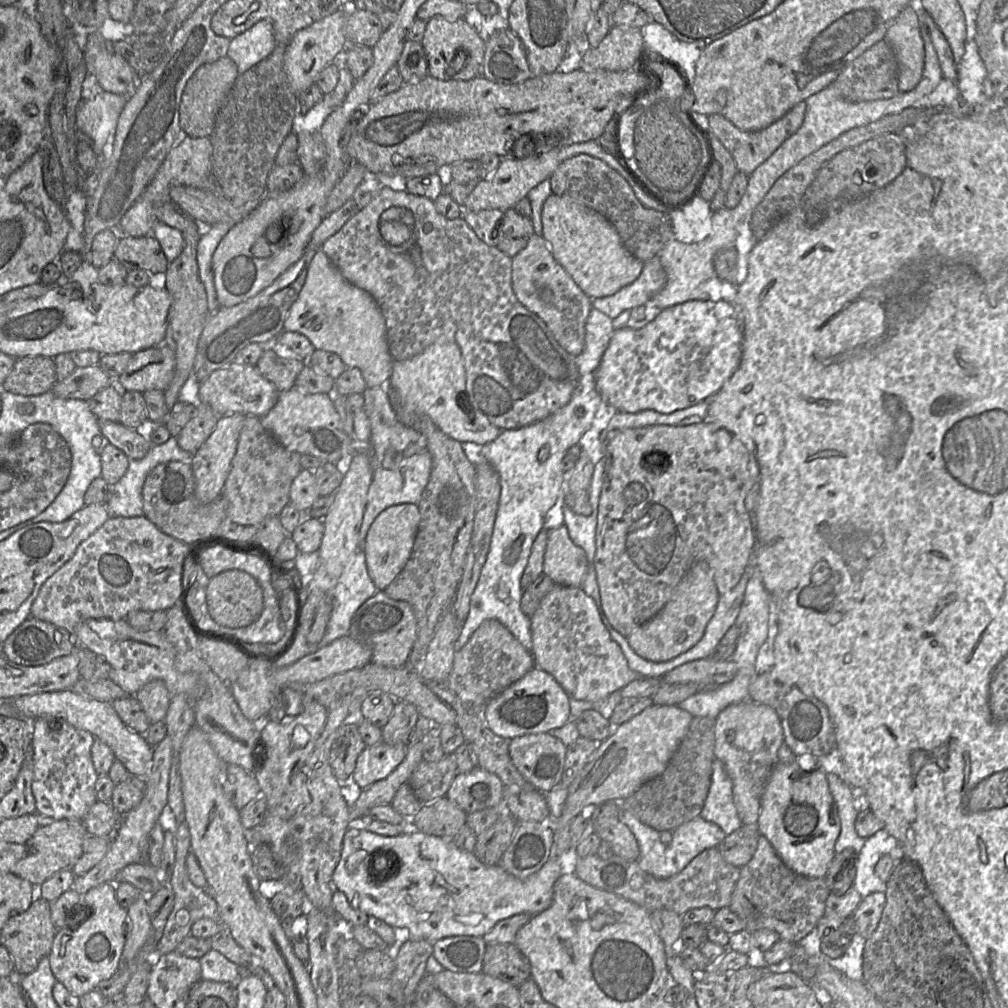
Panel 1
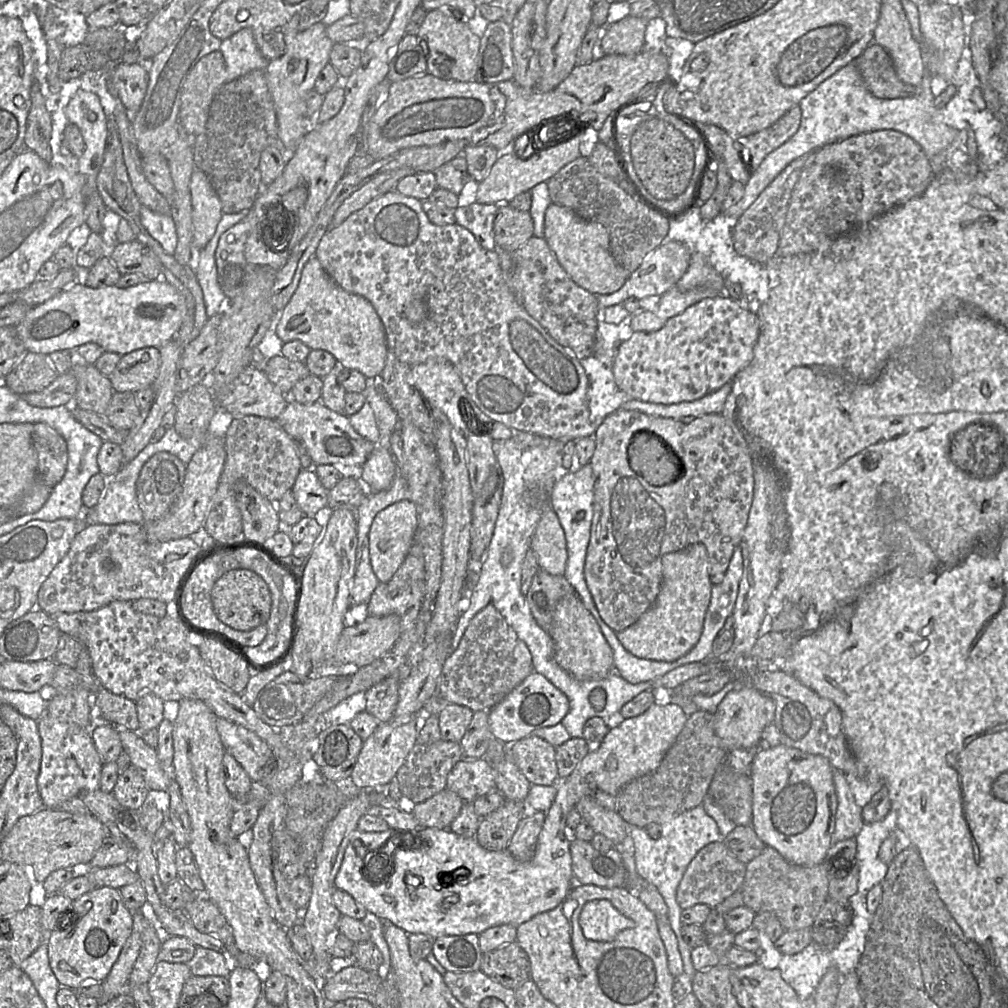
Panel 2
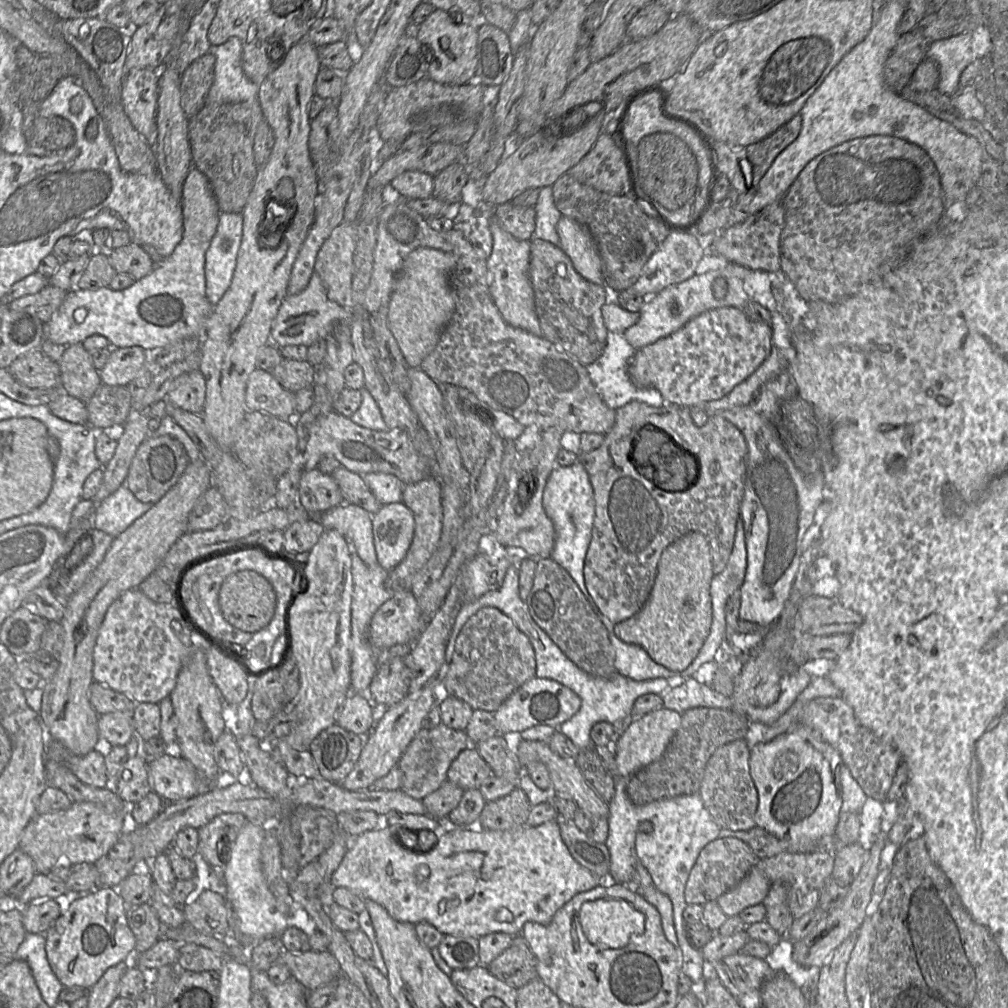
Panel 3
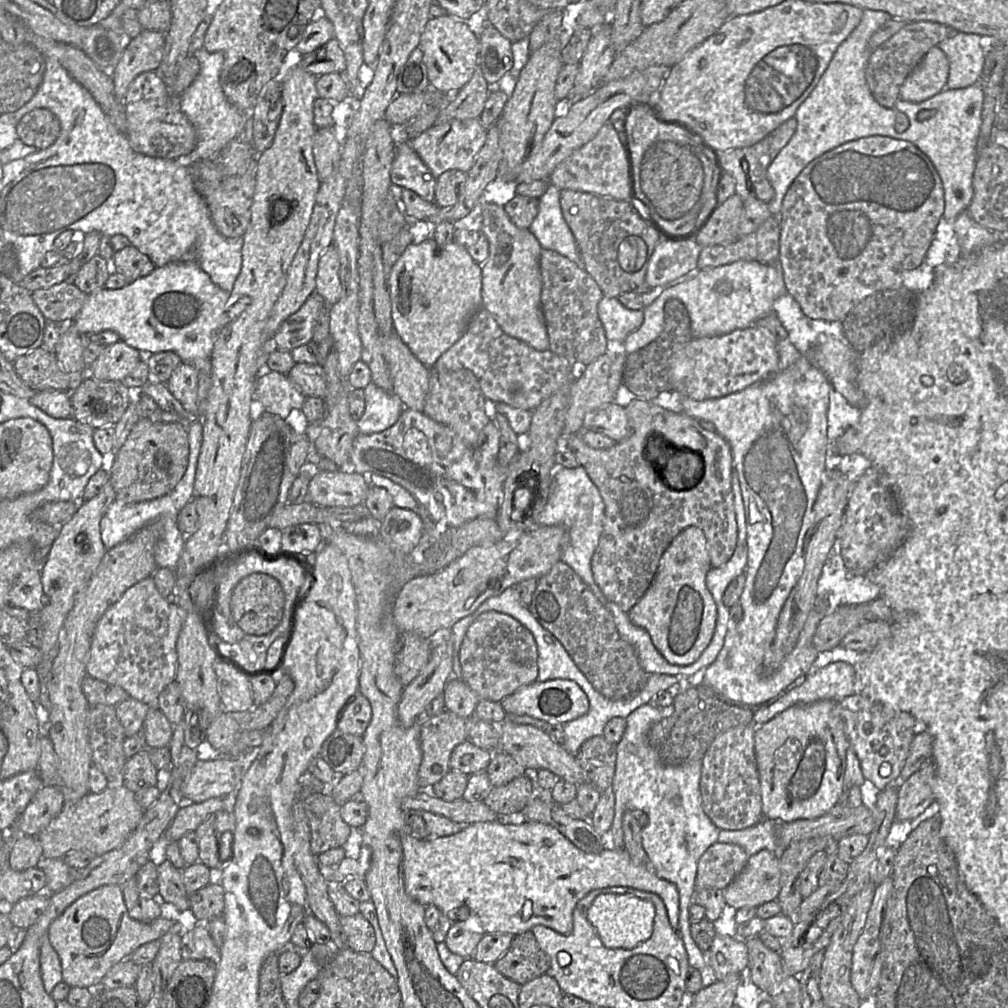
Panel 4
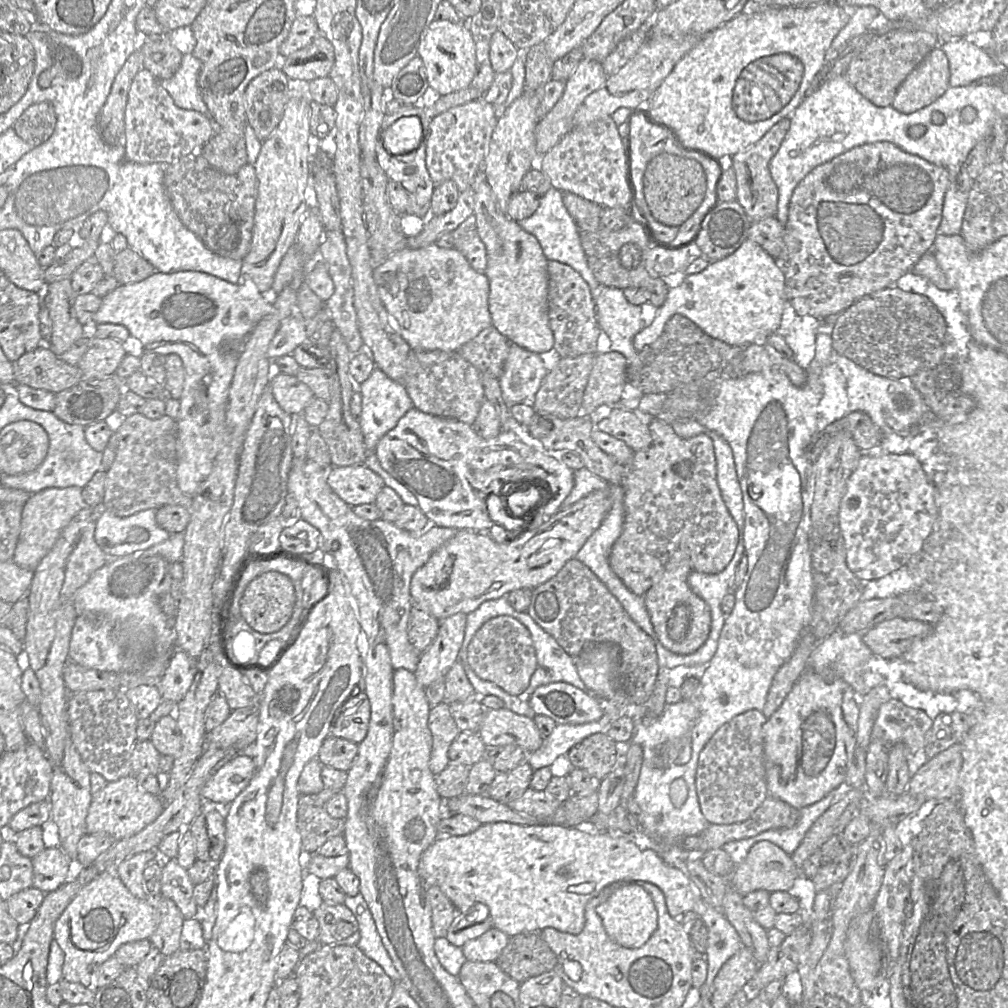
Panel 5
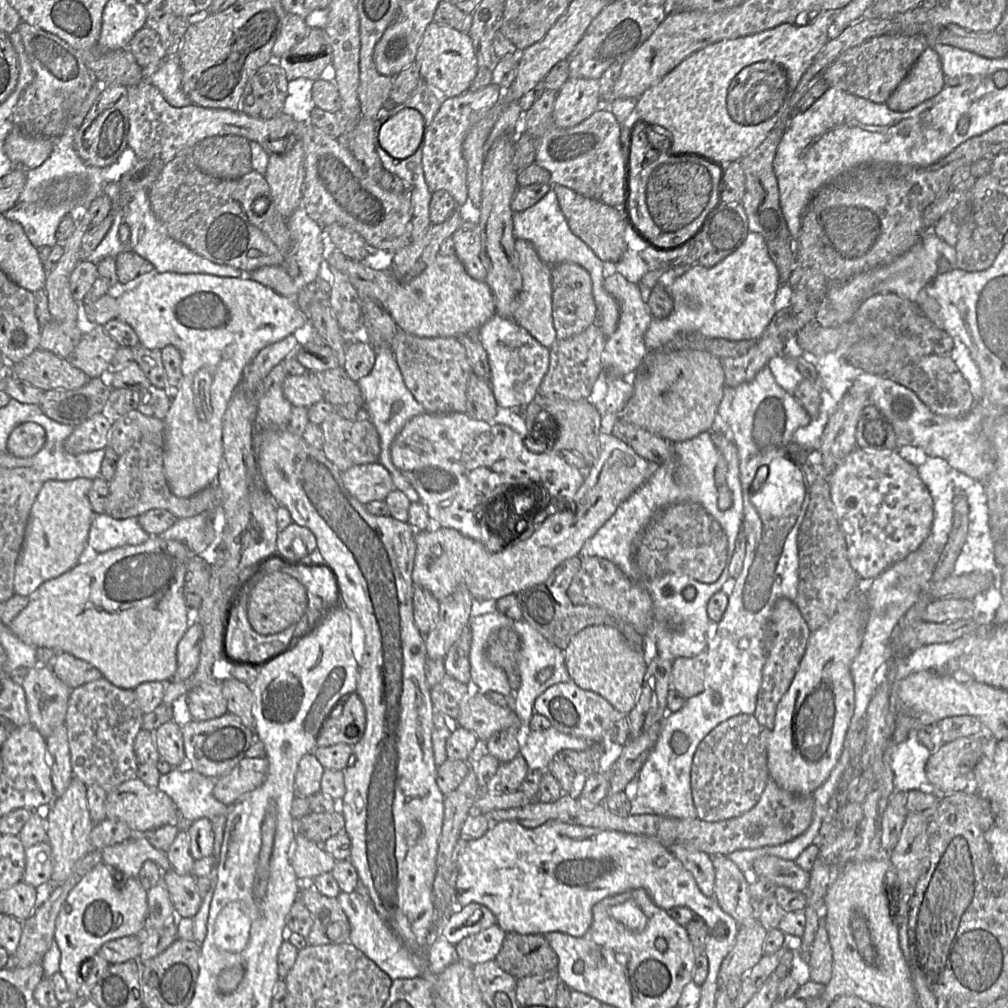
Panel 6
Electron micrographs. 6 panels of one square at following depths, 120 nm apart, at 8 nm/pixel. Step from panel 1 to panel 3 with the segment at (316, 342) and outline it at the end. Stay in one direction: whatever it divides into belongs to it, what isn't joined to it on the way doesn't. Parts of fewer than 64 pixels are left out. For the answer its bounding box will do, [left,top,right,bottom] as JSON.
[271,272,352,347]

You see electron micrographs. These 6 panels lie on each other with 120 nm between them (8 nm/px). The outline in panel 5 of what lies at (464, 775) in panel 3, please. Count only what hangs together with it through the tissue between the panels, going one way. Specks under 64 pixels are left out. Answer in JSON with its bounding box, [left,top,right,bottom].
[449,731,487,767]

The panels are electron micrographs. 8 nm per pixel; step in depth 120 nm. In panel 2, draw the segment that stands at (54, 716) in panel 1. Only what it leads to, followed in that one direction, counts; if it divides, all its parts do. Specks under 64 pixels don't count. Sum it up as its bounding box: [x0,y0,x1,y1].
[116,727,174,791]

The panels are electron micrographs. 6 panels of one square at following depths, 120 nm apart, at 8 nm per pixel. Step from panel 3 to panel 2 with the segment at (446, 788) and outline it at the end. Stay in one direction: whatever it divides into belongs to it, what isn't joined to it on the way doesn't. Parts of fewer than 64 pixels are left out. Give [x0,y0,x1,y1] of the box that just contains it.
[407,788,463,829]

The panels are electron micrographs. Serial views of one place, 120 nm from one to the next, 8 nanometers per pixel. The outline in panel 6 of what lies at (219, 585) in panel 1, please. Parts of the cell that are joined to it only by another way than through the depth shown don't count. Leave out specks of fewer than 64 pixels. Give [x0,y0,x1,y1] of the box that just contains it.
[248,572,308,635]

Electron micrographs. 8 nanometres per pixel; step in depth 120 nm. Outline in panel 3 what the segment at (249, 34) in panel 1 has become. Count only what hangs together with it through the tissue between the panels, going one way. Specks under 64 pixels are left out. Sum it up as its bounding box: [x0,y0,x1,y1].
[205,38,259,105]

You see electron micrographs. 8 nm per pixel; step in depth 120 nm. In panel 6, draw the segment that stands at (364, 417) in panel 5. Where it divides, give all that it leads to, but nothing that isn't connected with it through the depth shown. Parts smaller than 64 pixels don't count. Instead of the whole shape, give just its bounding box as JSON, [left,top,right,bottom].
[358,346,425,502]

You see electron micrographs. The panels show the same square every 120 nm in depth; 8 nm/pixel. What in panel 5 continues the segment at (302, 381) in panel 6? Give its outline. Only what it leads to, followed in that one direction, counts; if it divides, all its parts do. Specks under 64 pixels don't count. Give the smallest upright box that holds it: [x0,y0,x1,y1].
[269,373,315,415]

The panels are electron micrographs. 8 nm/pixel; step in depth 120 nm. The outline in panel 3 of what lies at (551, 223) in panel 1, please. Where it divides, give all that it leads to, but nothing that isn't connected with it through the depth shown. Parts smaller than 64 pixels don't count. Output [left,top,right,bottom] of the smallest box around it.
[557,216,605,285]

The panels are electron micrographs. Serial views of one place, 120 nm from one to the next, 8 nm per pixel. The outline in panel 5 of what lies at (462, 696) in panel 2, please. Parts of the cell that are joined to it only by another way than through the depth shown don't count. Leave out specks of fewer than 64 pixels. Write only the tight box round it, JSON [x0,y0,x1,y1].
[467,616,536,695]

